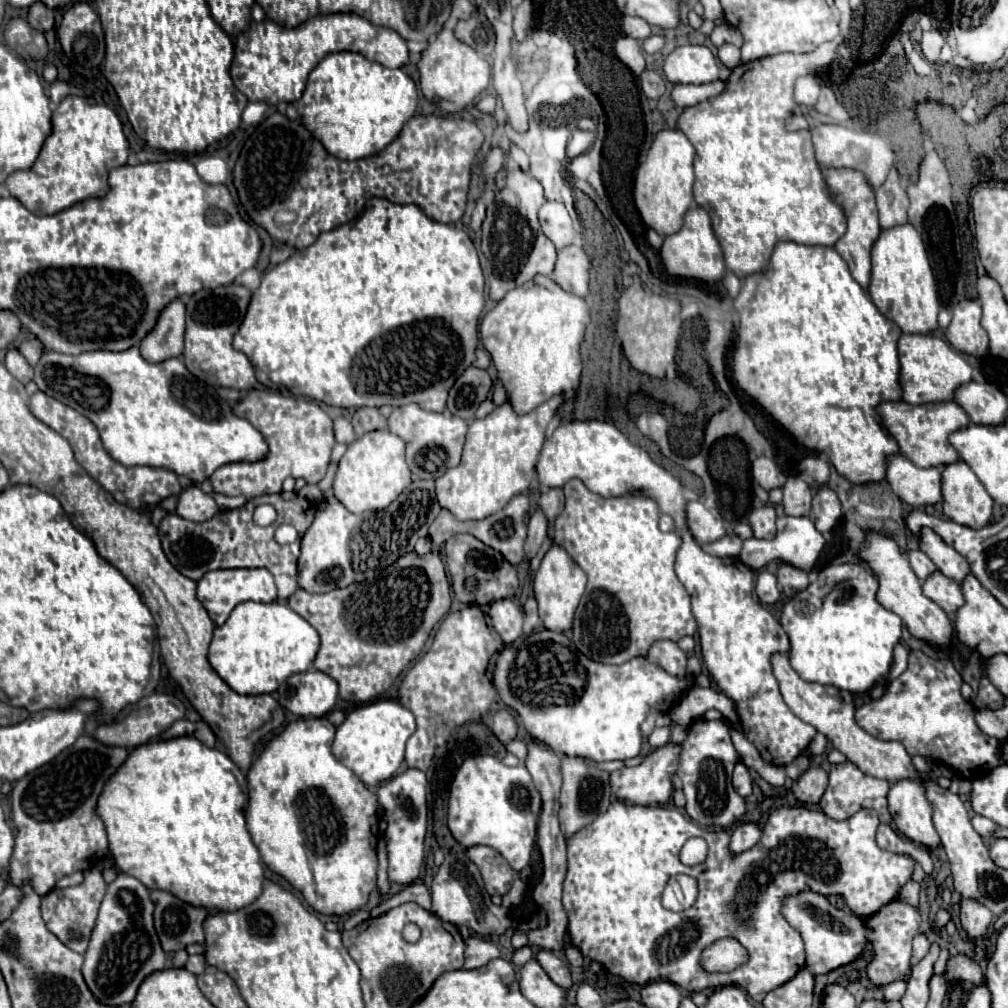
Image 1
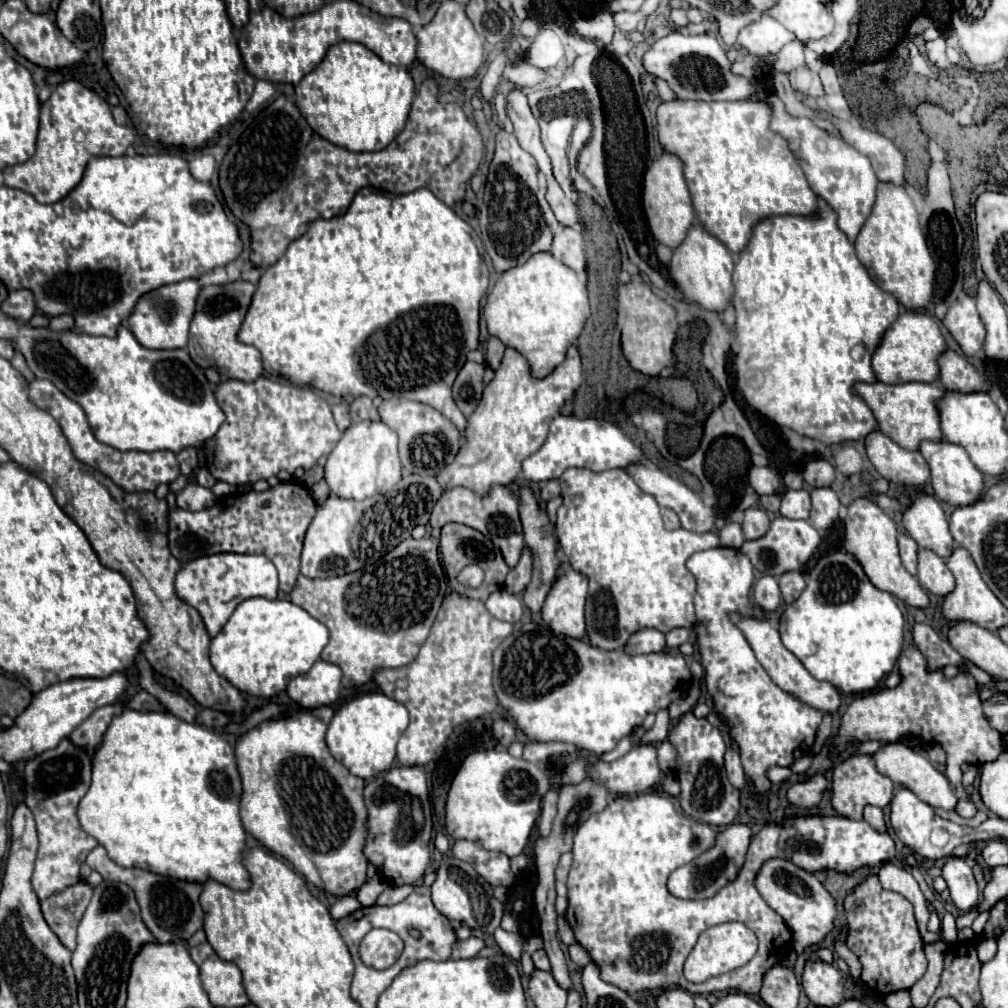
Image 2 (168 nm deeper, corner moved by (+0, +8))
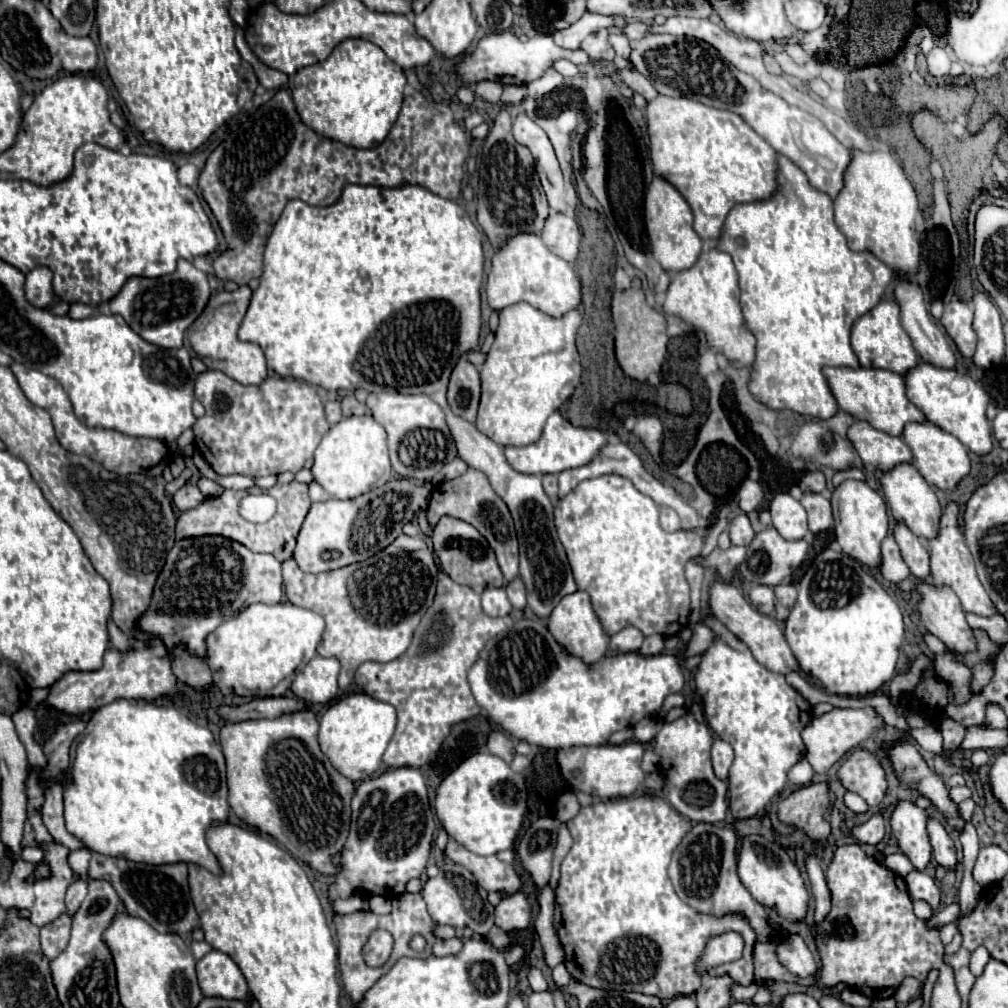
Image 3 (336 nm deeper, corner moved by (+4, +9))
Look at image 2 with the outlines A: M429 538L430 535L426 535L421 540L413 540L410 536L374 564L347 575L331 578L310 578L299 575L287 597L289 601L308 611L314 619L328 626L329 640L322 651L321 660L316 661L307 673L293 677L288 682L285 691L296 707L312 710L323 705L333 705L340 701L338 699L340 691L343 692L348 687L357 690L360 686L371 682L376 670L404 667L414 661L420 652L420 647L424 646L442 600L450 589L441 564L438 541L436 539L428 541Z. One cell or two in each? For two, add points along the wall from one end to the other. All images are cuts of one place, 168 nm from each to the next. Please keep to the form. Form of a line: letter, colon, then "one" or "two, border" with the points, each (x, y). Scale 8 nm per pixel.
A: two, border (321, 660), (333, 662), (339, 668), (342, 672), (340, 681), (344, 689)

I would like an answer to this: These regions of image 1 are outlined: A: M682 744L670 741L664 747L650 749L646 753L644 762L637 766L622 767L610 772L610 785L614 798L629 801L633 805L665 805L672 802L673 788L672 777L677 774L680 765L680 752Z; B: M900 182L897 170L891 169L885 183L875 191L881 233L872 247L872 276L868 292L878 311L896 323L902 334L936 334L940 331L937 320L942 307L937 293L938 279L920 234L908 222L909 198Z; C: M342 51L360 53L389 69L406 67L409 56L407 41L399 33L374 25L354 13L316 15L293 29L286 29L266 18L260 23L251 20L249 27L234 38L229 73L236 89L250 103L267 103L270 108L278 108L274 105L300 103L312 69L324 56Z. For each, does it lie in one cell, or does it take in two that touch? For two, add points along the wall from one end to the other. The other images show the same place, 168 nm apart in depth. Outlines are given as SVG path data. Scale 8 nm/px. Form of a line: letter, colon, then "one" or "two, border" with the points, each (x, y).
A: one
B: two, border (908, 224), (899, 224), (881, 230)
C: one

